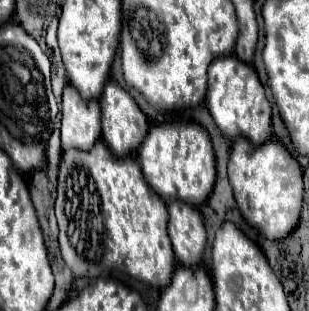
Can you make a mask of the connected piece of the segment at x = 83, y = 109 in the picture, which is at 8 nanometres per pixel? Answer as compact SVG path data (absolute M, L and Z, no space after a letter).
M66 85L62 93L62 149L90 149L100 139L98 101L84 101L80 93Z

